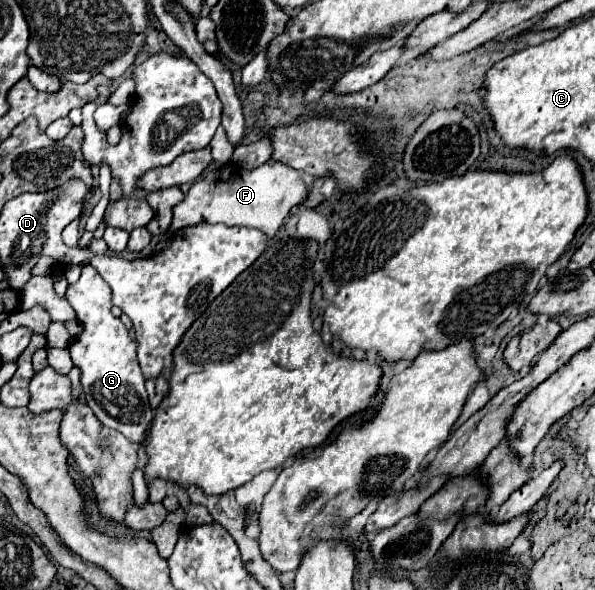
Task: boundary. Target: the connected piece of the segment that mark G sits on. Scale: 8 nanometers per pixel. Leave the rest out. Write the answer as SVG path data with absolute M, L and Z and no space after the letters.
M85 265L79 281L67 287L65 299L83 325L83 333L73 339L69 353L75 367L81 369L81 387L89 409L105 427L123 433L133 443L145 443L155 413L149 407L145 379L137 361L137 343L129 337L121 319L111 315L111 289L91 265Z

